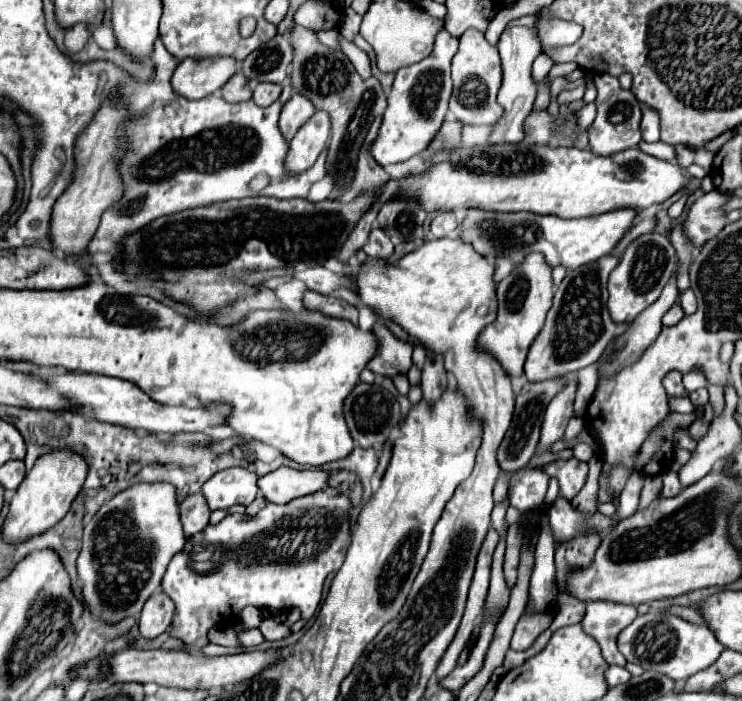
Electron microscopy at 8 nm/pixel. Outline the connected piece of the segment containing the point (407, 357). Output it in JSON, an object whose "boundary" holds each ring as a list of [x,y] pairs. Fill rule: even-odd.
{"boundary":[[[375,321],[371,327],[375,339],[377,339],[377,355],[367,363],[367,367],[385,377],[393,377],[397,373],[407,373],[411,367],[411,351],[409,343],[401,343],[401,339],[395,339],[395,335],[385,327],[383,323]]]}

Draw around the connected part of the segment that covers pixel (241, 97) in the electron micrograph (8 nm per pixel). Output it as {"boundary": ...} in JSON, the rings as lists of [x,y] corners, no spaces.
{"boundary":[[[237,71],[233,75],[233,79],[229,79],[229,83],[225,83],[225,87],[221,87],[221,97],[227,103],[237,103],[237,101],[247,101],[251,97],[251,89],[247,85],[247,79],[241,71]]]}

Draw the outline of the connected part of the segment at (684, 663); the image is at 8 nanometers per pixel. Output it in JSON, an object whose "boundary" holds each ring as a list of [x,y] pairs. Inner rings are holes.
{"boundary":[[[663,613],[639,615],[629,627],[625,627],[619,633],[617,645],[629,663],[637,663],[645,671],[663,673],[675,681],[689,679],[697,671],[709,667],[723,651],[721,643],[717,643],[713,631],[709,631],[707,627],[693,625],[677,615],[663,615]]]}

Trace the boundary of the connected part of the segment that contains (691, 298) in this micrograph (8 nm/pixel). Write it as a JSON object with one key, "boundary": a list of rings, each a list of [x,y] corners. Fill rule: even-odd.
{"boundary":[[[685,289],[685,291],[679,293],[679,305],[683,307],[685,315],[691,315],[697,309],[697,299],[695,299],[695,295],[693,295],[691,289]]]}

